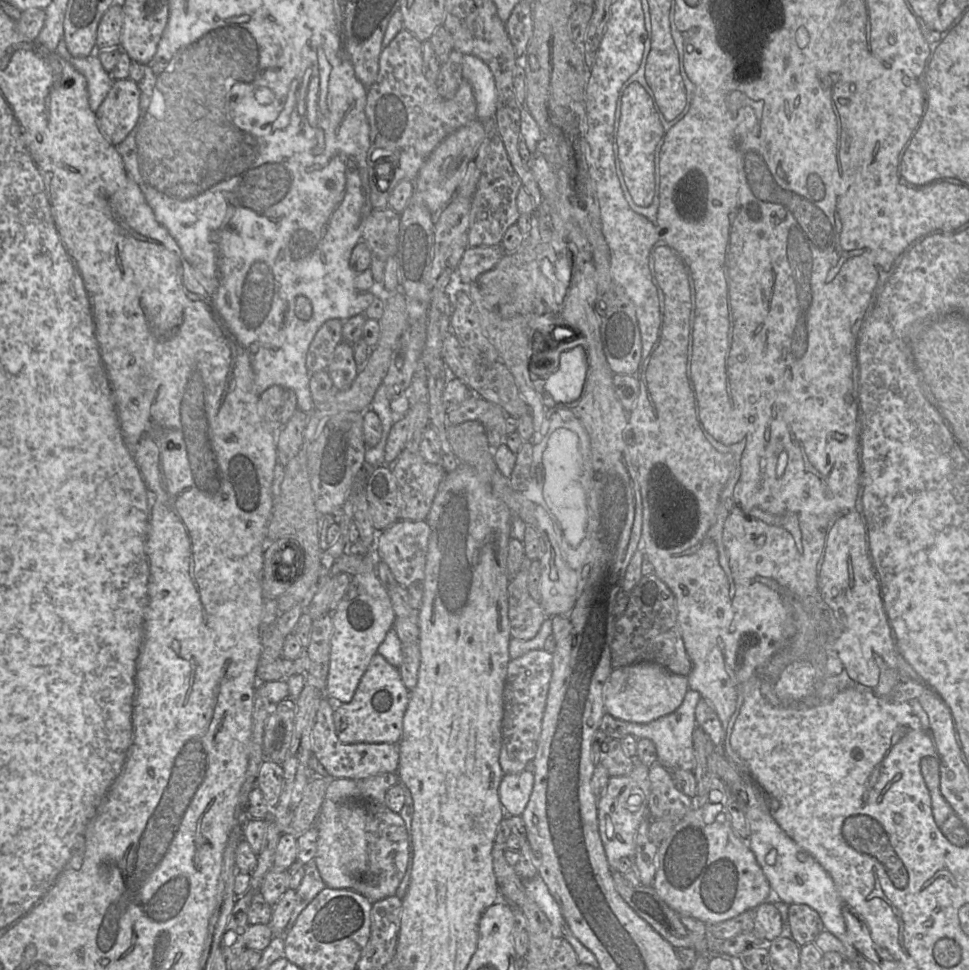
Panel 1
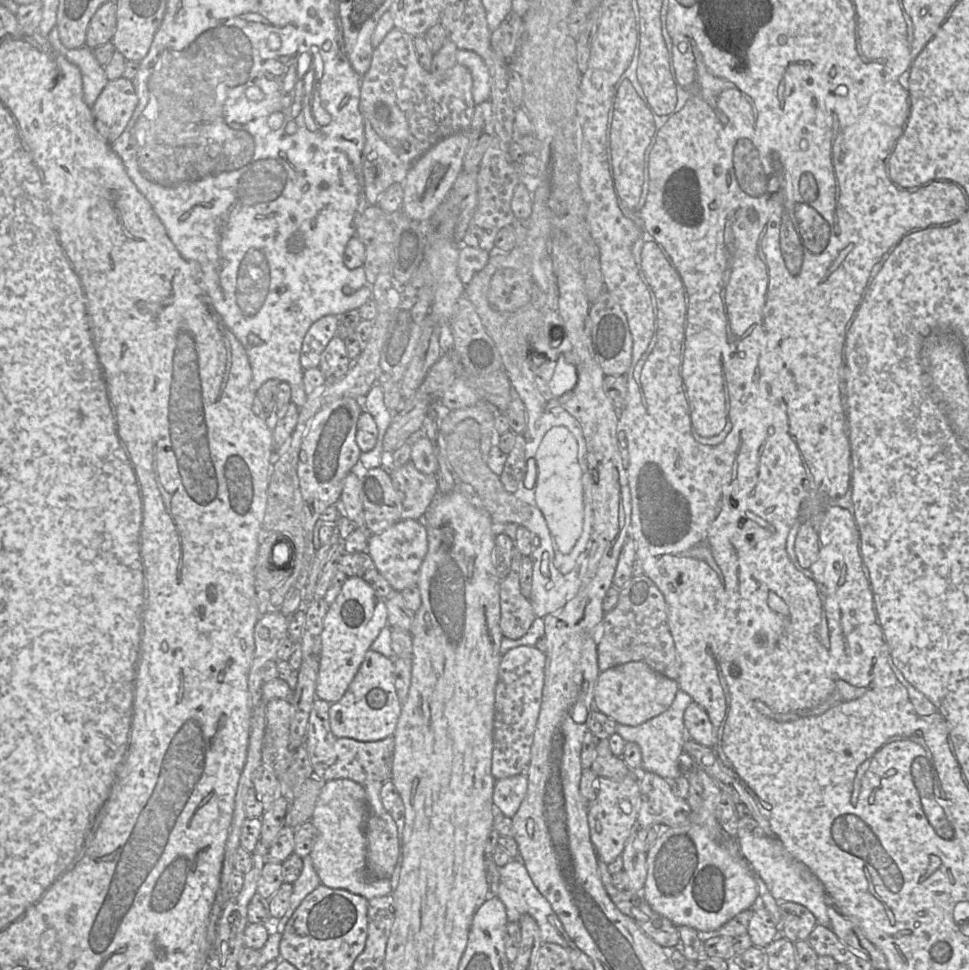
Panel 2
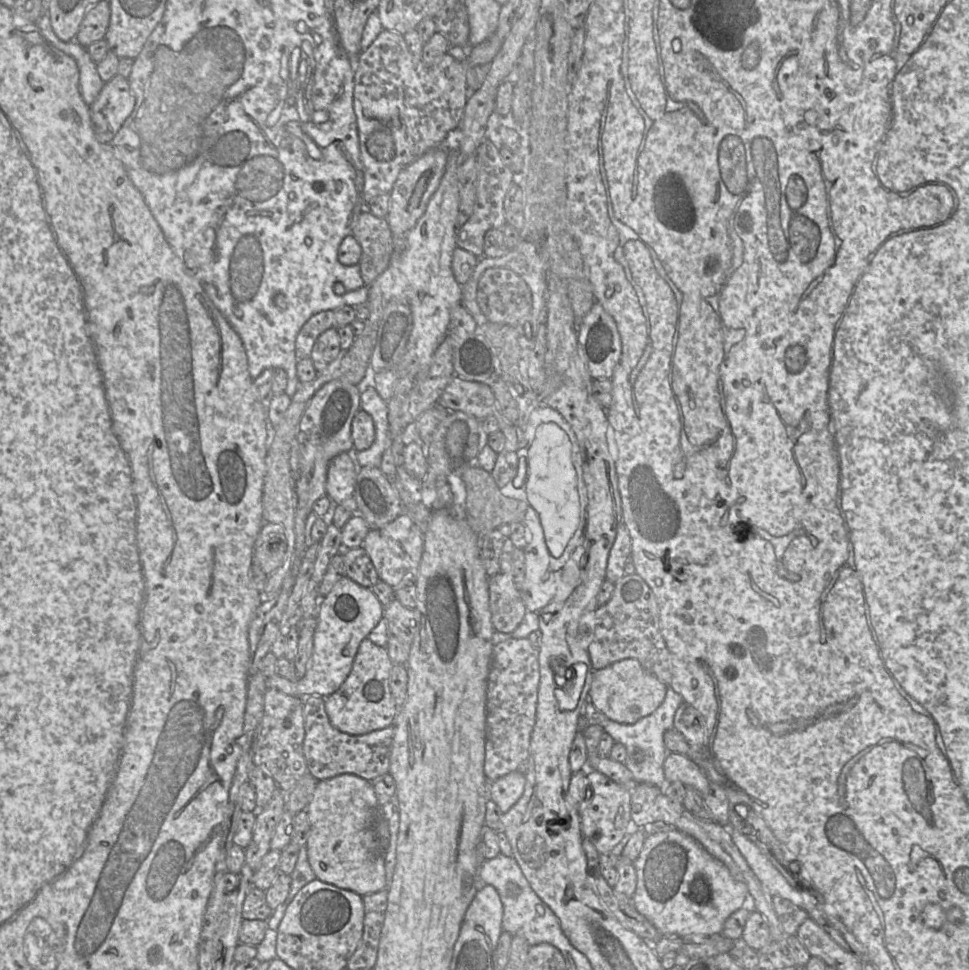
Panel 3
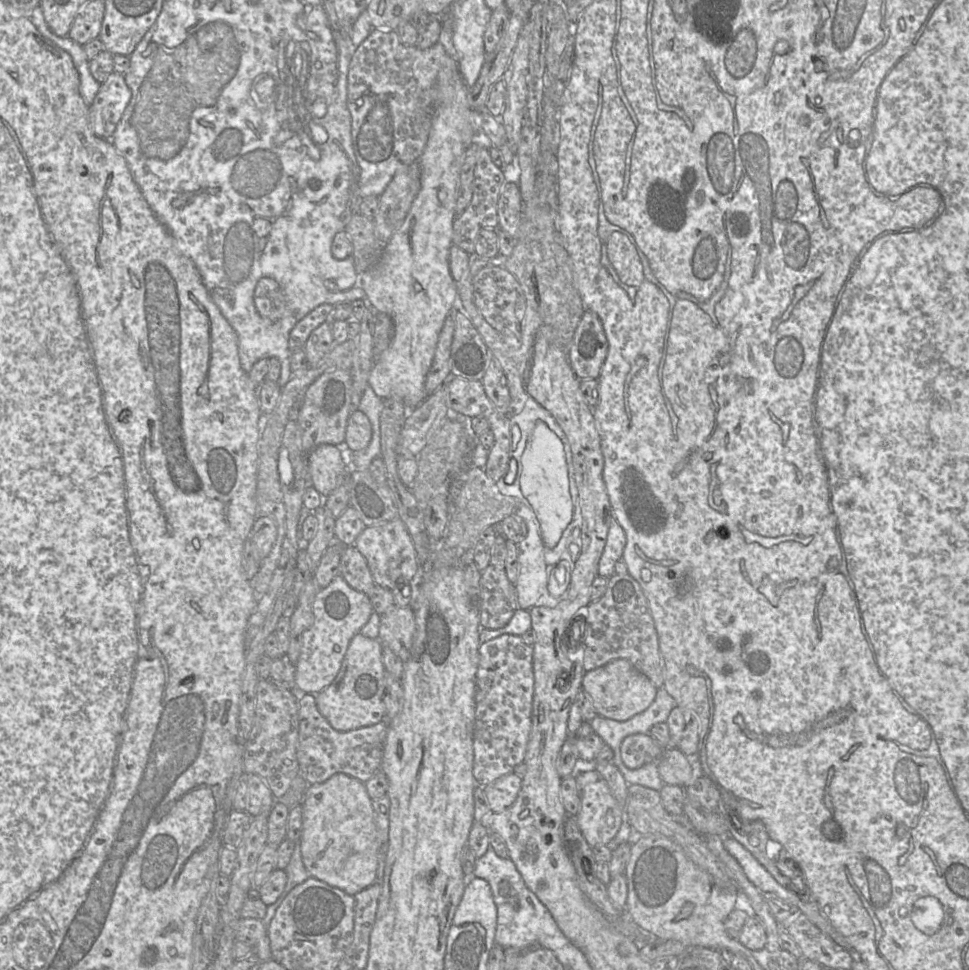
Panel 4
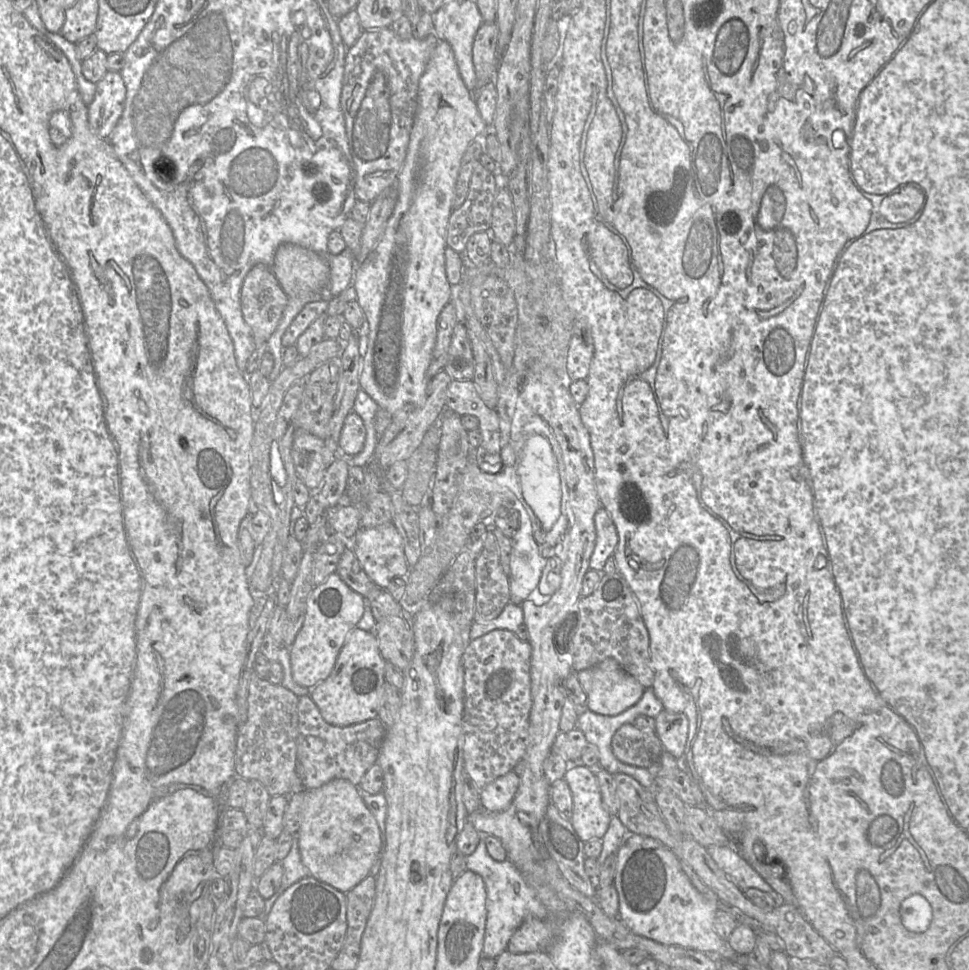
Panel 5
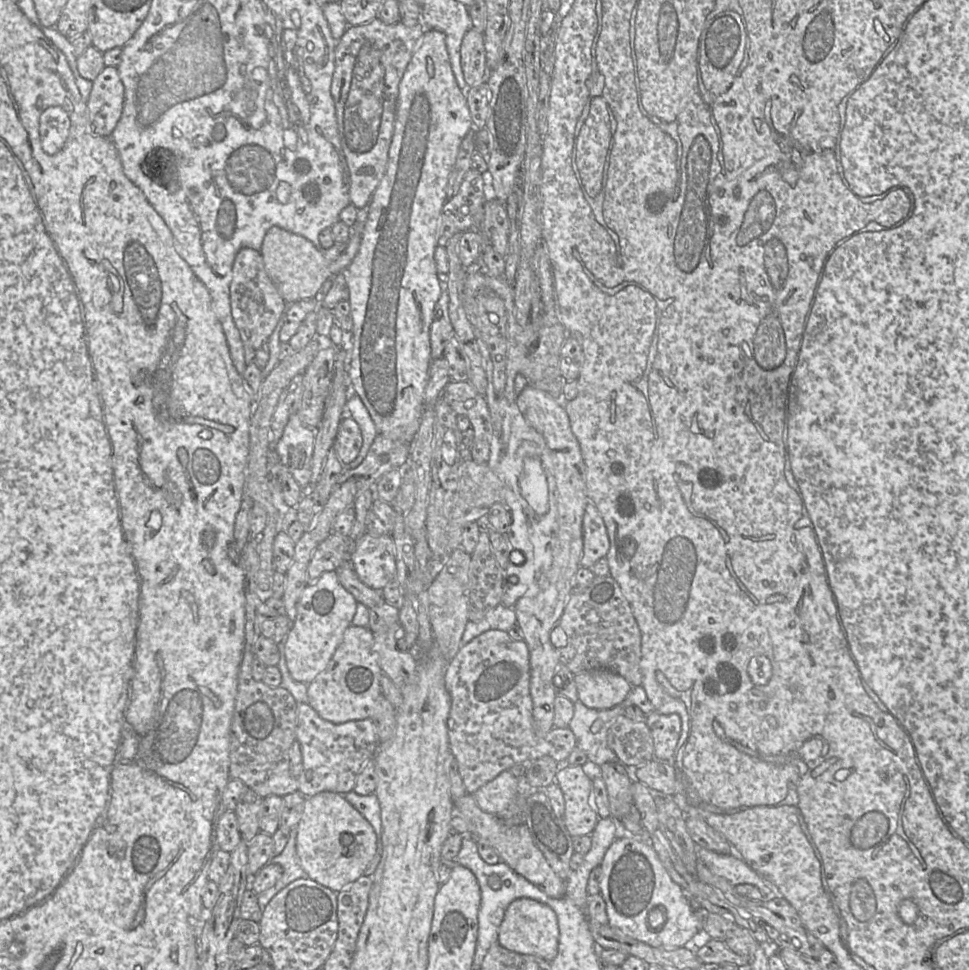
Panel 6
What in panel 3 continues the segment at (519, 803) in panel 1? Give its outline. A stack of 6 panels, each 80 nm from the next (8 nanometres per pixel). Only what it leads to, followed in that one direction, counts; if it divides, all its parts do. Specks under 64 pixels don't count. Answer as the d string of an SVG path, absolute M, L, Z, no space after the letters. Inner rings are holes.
M511 772L493 782L488 787L488 797L502 813L506 813L520 799L526 783L525 775Z

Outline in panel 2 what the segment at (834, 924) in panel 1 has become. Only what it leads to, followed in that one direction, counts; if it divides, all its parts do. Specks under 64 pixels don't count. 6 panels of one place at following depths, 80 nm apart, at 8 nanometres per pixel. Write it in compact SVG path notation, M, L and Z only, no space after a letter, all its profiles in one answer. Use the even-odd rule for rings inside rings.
M738 827L736 841L742 856L766 884L772 897L779 902L795 902L808 908L818 924L830 927L828 904L823 883L800 860L796 859L775 835L755 835L747 828Z

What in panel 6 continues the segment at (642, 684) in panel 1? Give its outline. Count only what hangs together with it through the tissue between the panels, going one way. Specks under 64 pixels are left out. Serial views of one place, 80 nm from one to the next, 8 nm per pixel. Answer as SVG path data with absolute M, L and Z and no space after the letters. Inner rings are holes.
M592 669L574 675L579 700L593 709L610 709L621 704L632 689L622 676L608 669Z

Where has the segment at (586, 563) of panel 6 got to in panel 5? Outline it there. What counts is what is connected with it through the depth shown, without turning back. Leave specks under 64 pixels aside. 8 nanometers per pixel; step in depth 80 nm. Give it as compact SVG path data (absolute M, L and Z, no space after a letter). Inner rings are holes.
M604 508L594 516L596 529L595 548L590 559L590 568L602 572L608 558L613 557L619 536L613 520Z

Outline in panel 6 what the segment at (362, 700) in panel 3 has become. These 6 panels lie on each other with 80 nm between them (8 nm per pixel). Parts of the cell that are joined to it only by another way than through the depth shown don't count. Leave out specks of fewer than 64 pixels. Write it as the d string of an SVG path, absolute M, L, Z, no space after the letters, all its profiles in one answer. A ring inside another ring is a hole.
M350 625L327 667L308 684L308 704L323 719L342 724L371 719L381 694L383 675L375 650L374 634L368 627Z

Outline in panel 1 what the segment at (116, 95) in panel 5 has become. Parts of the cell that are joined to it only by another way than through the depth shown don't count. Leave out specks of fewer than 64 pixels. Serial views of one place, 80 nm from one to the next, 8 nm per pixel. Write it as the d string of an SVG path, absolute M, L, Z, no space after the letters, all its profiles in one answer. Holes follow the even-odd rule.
M114 80L95 112L99 128L112 145L119 145L131 132L140 113L140 90L133 80Z

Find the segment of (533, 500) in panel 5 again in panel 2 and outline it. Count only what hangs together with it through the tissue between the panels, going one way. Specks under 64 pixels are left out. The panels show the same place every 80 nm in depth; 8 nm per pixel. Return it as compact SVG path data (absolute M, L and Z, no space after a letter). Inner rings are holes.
M564 426L547 431L535 454L537 481L534 487L536 506L541 510L549 528L553 549L563 554L575 546L583 530L582 470L578 461L578 445L573 434Z

